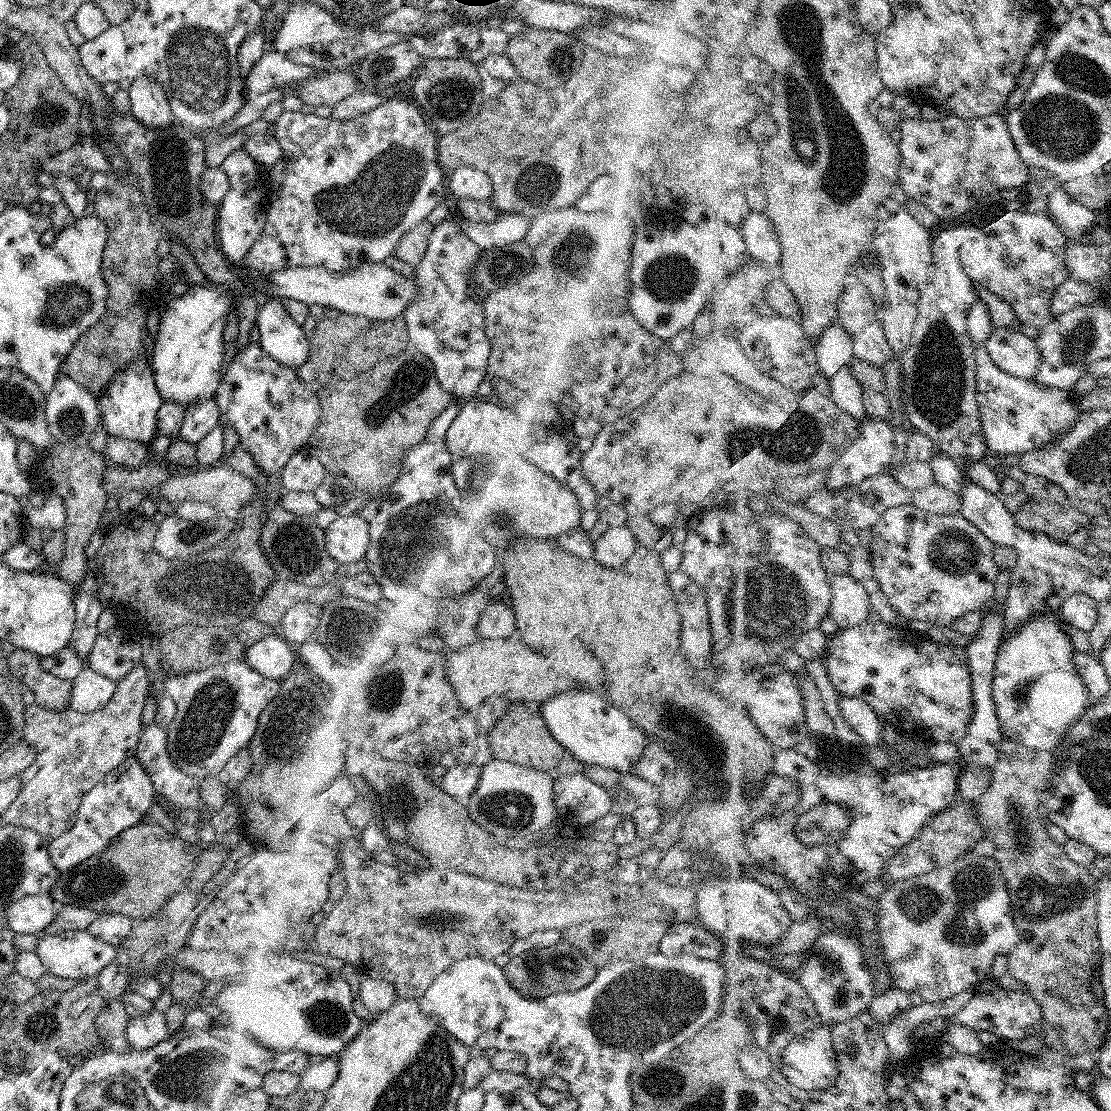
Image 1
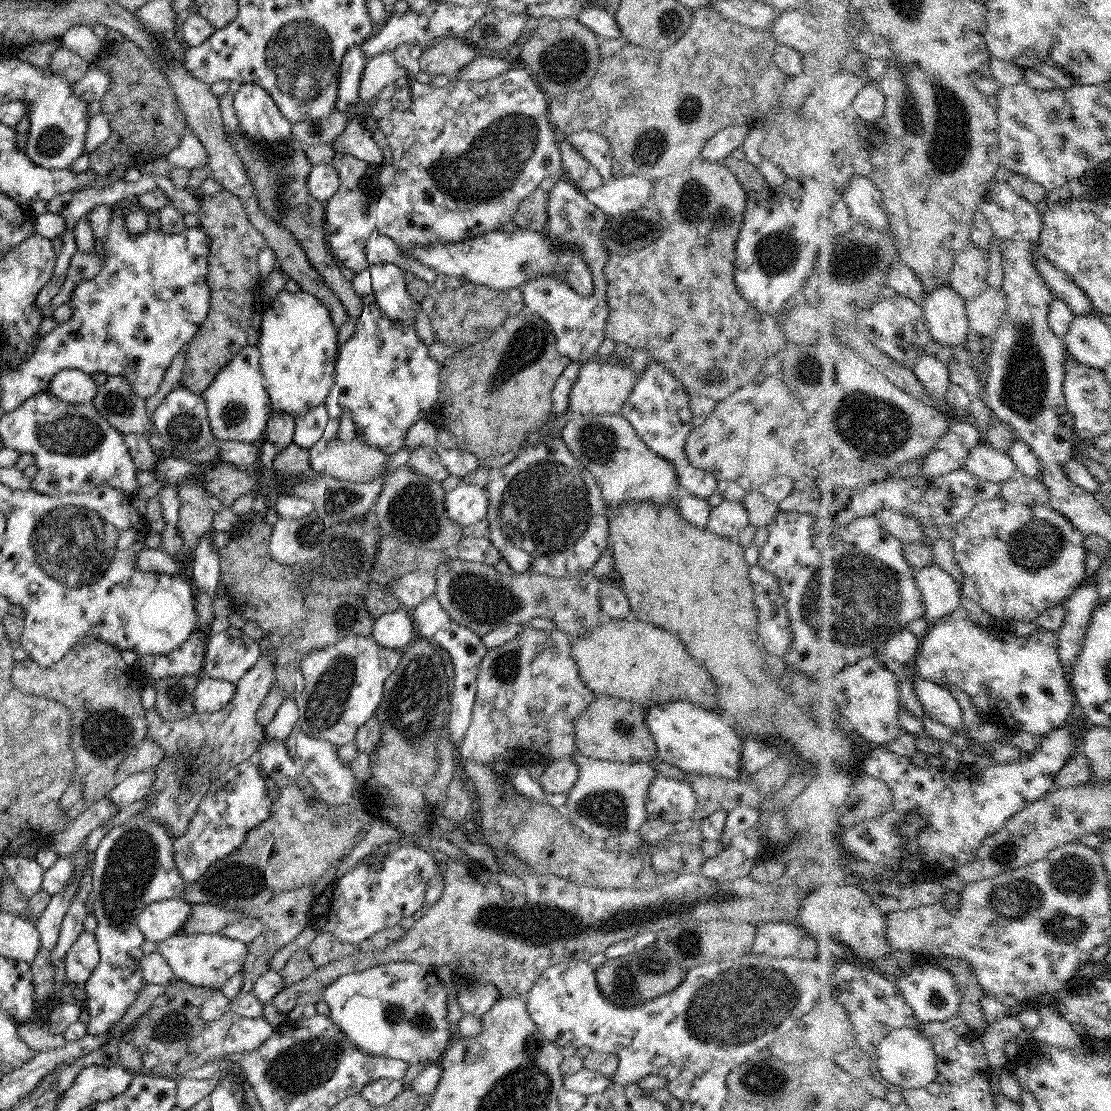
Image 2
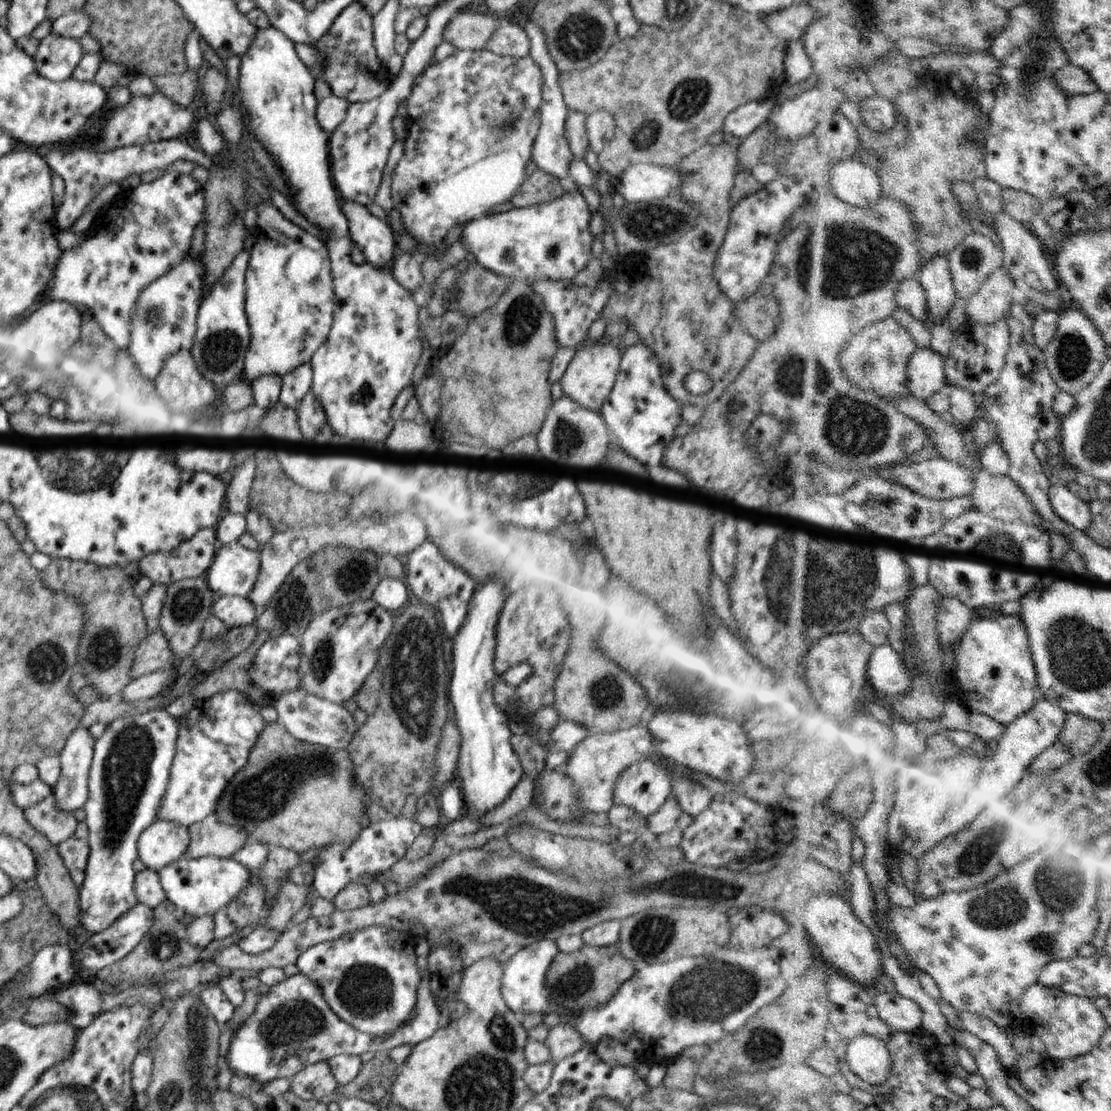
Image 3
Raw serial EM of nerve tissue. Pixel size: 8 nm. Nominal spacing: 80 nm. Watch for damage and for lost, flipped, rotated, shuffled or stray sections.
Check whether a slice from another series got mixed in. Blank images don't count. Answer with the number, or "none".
none

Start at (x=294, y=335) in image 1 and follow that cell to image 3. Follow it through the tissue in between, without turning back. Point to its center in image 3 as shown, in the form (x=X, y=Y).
(x=374, y=236)

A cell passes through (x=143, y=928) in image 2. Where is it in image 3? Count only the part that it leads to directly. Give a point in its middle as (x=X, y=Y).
(x=161, y=844)

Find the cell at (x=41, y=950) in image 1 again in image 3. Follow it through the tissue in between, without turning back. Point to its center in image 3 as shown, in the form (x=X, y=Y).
(x=201, y=887)

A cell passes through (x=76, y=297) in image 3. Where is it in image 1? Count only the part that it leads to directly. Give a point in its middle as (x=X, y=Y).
(x=27, y=315)

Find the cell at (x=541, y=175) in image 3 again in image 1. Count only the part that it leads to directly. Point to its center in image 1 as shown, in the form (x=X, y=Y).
(x=411, y=248)

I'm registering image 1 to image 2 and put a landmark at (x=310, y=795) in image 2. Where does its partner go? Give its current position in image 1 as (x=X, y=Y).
(x=185, y=825)

